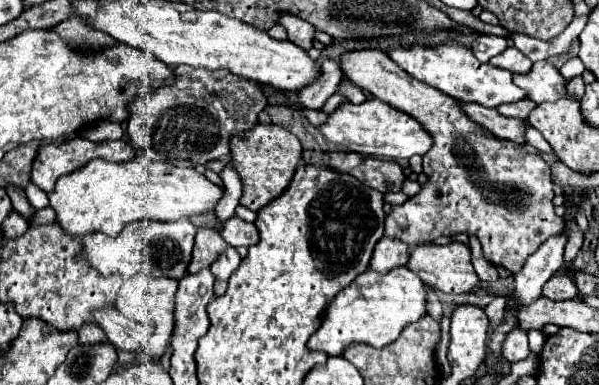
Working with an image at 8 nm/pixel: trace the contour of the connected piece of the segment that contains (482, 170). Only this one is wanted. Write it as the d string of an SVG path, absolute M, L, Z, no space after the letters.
M383 51L345 53L341 57L341 69L355 85L419 119L433 137L433 147L423 157L427 181L415 197L407 199L403 205L395 205L387 215L387 237L401 239L407 245L419 245L441 235L473 233L479 237L483 255L489 263L517 273L525 259L549 237L563 233L563 219L555 215L551 203L551 169L541 157L529 155L513 141L491 135L469 119L455 99L413 79Z

